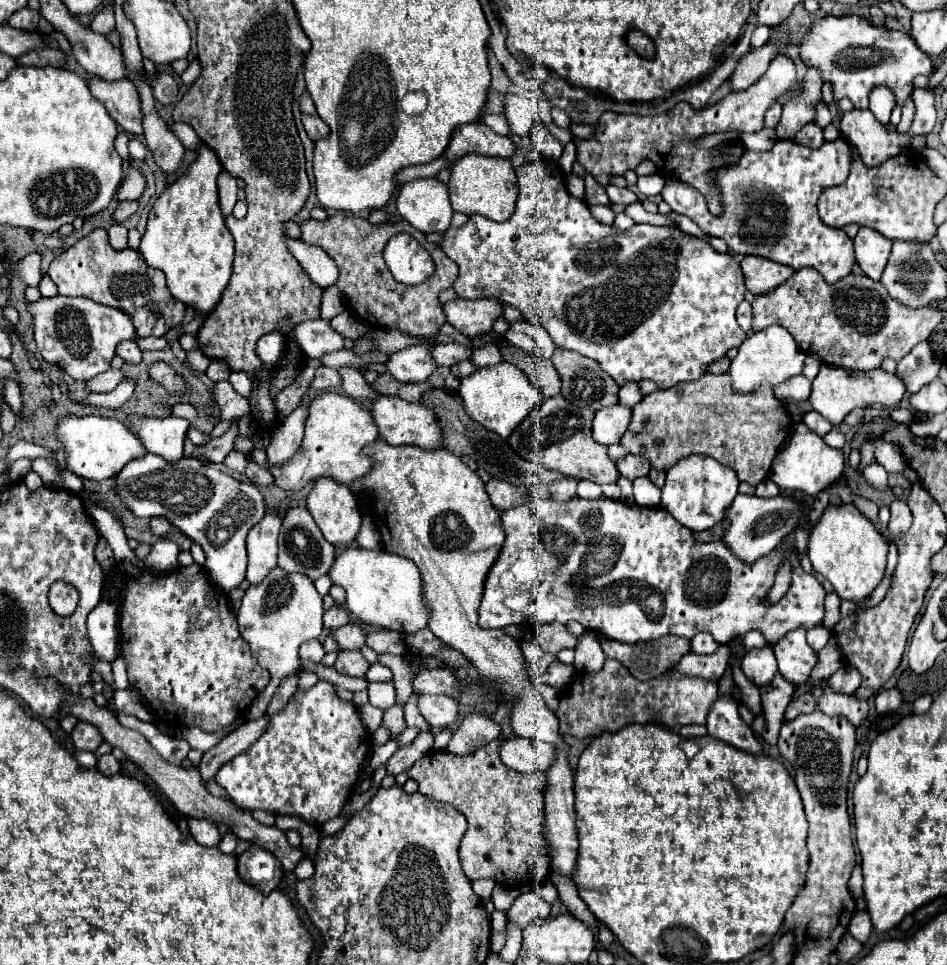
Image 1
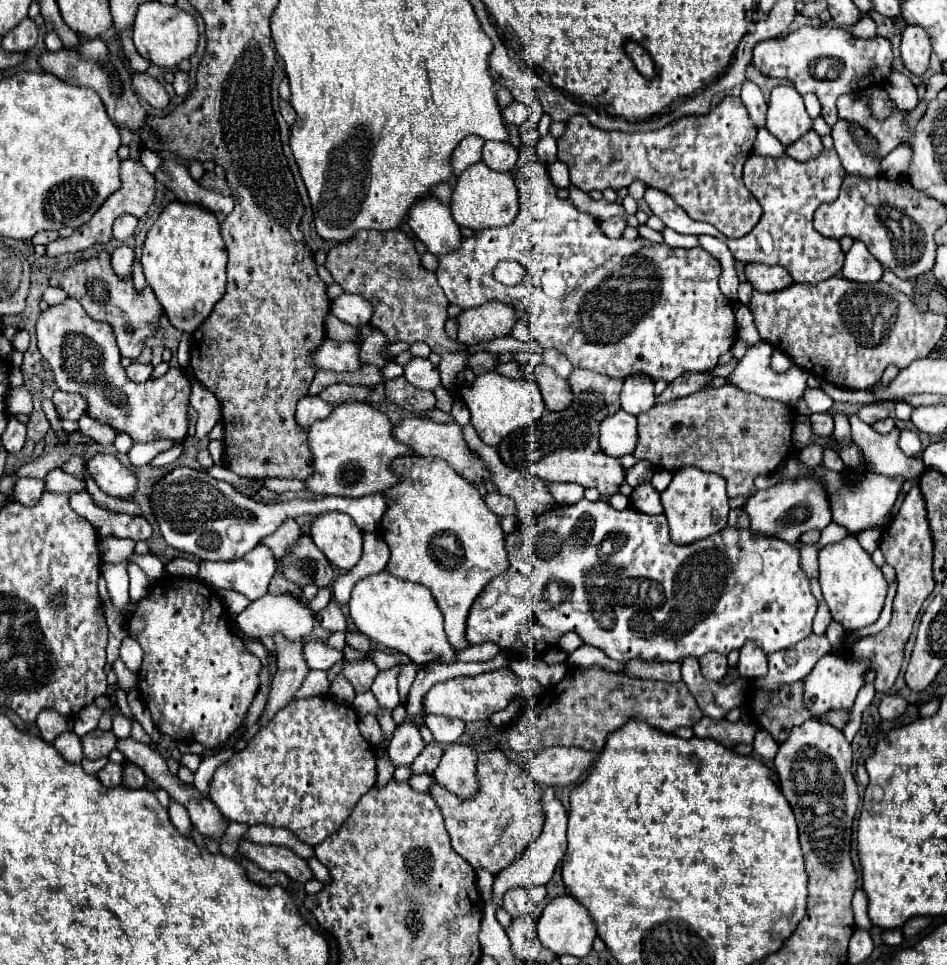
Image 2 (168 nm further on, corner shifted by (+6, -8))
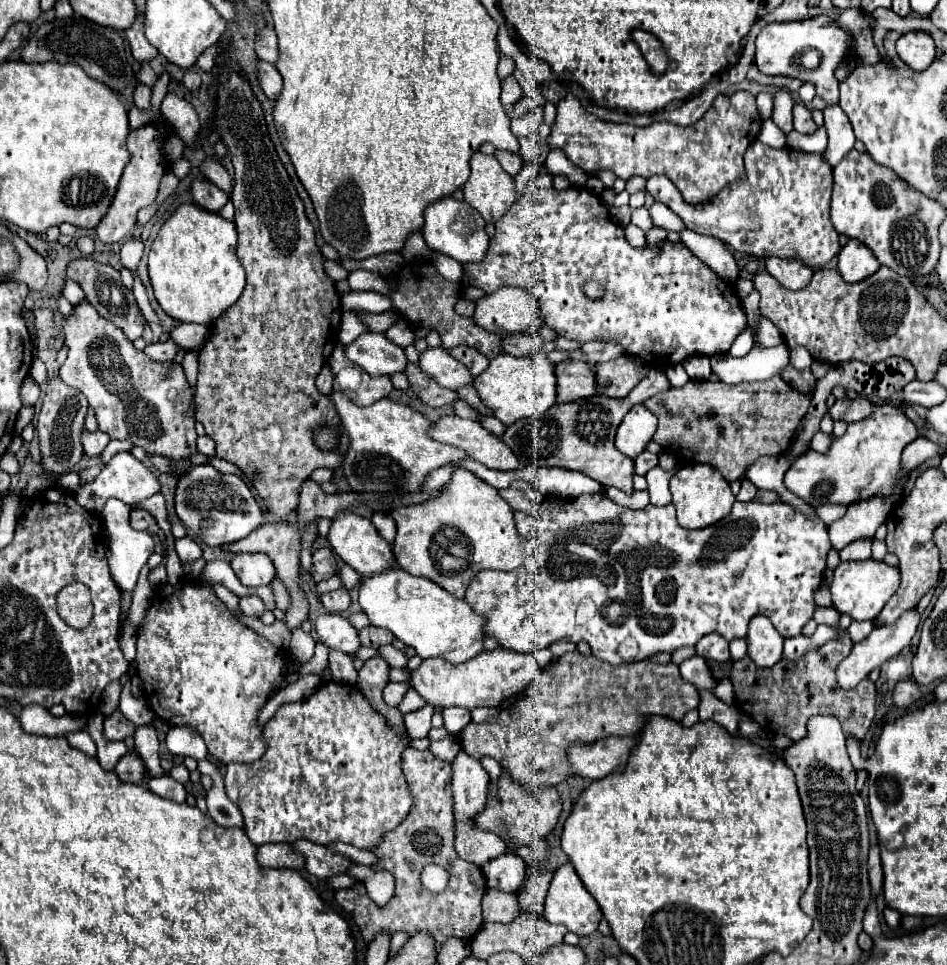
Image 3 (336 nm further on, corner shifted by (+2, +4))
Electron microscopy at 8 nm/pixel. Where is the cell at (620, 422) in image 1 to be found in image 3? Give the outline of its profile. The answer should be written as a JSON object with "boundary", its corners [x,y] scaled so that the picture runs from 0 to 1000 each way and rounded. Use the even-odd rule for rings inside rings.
{"boundary":[[[669,420],[657,434],[650,449],[650,465],[672,476],[693,449],[693,432],[680,420]]]}

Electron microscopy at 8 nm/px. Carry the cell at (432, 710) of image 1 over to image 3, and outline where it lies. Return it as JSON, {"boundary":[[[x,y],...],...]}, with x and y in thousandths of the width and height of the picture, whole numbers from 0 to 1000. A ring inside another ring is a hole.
{"boundary":[[[473,733],[473,735],[467,737],[467,741],[469,741],[469,753],[471,753],[477,762],[486,760],[486,758],[498,747],[498,745],[496,745],[496,737],[492,737],[492,735],[488,735],[488,733]]]}

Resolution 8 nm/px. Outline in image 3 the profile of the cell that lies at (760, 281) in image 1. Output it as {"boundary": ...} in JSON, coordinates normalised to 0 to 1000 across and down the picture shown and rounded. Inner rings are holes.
{"boundary":[[[811,266],[809,281],[836,302],[851,297],[860,283],[853,275],[847,275],[847,270],[832,270],[832,268],[822,268],[822,266]]]}

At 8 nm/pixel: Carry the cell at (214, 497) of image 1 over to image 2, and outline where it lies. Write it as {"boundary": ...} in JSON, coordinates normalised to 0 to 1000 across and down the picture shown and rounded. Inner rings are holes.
{"boundary":[[[186,484],[169,494],[161,505],[158,521],[175,563],[188,571],[203,573],[213,581],[245,581],[260,575],[304,536],[313,538],[321,532],[334,534],[342,530],[359,530],[370,534],[382,550],[397,550],[408,530],[408,517],[403,513],[384,513],[378,517],[340,515],[334,519],[313,517],[285,523],[256,513],[245,503],[222,494],[218,488],[207,488],[201,484]]]}

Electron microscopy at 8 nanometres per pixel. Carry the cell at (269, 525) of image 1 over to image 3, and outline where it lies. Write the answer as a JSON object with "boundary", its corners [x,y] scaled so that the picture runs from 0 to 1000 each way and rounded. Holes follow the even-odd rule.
{"boundary":[[[249,573],[243,585],[258,608],[285,606],[291,596],[285,577],[279,573]]]}

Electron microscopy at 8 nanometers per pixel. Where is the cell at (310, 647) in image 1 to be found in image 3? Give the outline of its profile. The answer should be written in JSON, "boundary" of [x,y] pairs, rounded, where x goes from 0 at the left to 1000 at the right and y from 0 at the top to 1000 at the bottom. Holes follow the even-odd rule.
{"boundary":[[[355,635],[338,637],[334,641],[334,654],[346,673],[357,673],[367,679],[374,679],[380,673],[378,654],[363,637]]]}

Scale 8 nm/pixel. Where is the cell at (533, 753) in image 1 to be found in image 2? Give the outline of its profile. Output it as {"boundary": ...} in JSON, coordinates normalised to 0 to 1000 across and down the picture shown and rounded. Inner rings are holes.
{"boundary":[[[581,774],[558,789],[555,799],[568,813],[606,811],[625,793],[625,780],[608,774]]]}

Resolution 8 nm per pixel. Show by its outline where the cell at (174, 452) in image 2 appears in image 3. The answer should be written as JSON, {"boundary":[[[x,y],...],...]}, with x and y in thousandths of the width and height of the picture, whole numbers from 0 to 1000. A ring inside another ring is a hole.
{"boundary":[[[125,469],[95,501],[84,503],[78,511],[78,515],[80,515],[82,523],[87,523],[91,530],[106,534],[114,515],[122,515],[122,517],[131,519],[133,523],[146,523],[167,509],[169,509],[167,496],[146,476],[141,476],[137,469]]]}

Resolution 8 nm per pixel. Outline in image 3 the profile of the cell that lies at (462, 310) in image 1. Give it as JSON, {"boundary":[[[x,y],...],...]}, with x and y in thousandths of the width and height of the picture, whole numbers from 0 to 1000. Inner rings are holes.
{"boundary":[[[530,297],[503,312],[501,333],[520,345],[553,345],[574,337],[568,312],[547,297]]]}

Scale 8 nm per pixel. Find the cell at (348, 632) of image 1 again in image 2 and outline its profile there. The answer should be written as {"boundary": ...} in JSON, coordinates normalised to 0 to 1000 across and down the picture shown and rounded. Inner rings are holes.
{"boundary":[[[365,654],[365,666],[380,675],[380,677],[389,677],[391,675],[391,664],[382,658],[382,656],[374,656],[374,654]]]}

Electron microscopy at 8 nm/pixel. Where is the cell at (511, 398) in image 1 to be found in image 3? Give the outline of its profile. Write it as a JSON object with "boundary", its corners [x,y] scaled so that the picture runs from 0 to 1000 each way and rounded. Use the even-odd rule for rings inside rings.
{"boundary":[[[530,366],[517,374],[517,380],[501,395],[503,405],[515,424],[522,426],[532,440],[539,440],[551,432],[564,432],[574,428],[587,418],[587,391],[585,376],[577,366],[564,366],[560,370],[543,370]]]}

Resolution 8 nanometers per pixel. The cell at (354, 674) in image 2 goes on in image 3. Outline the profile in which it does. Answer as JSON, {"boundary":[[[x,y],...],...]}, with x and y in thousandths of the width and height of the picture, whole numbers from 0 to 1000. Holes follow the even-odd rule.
{"boundary":[[[401,679],[389,683],[384,687],[384,691],[378,695],[378,712],[382,714],[382,718],[391,726],[391,731],[397,737],[401,737],[403,741],[408,741],[412,745],[412,749],[418,751],[418,755],[422,755],[422,753],[427,753],[427,749],[424,749],[427,741],[420,737],[420,733],[408,733],[408,728],[403,724],[403,716],[405,716],[408,708],[412,706],[410,695],[412,695],[412,691]]]}

